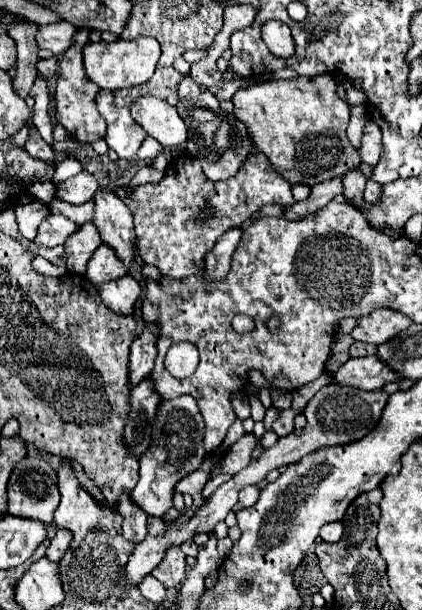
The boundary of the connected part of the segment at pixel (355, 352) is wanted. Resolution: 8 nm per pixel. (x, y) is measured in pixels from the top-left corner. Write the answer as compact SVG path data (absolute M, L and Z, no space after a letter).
M354 341L348 349L350 357L366 357L366 355L376 355L376 347L370 345L370 343L358 343Z

